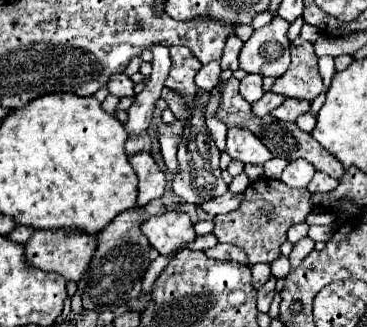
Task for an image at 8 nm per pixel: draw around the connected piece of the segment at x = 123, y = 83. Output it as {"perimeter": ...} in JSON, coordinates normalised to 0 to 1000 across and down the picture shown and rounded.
{"perimeter":[[[313,223],[313,235],[292,254],[292,272],[313,297],[346,297],[362,291],[362,248],[341,223]]]}

